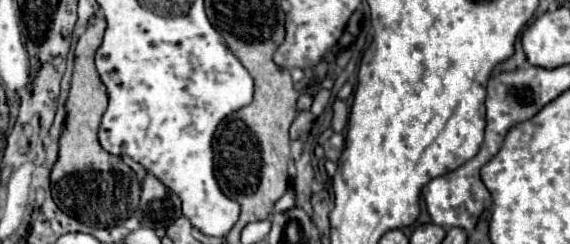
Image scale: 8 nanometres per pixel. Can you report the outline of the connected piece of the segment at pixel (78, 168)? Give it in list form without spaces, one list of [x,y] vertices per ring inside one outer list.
[[[95,16],[77,42],[73,80],[65,104],[65,132],[59,138],[59,158],[51,170],[51,192],[59,210],[95,228],[111,228],[123,224],[137,208],[141,190],[135,172],[121,158],[109,156],[97,142],[97,128],[103,112],[107,110],[107,92],[95,70],[93,56],[103,40],[103,32],[105,20]]]

